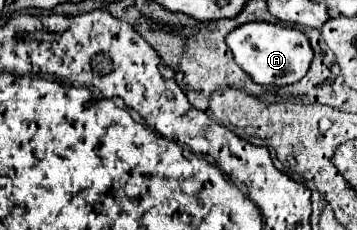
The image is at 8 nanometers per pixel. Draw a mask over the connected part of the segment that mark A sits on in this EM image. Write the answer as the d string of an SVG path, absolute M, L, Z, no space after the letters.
M264 21L244 23L226 37L226 43L236 63L254 79L254 83L260 85L284 87L300 81L308 73L314 57L308 37L294 27L284 27L280 23L264 23Z

